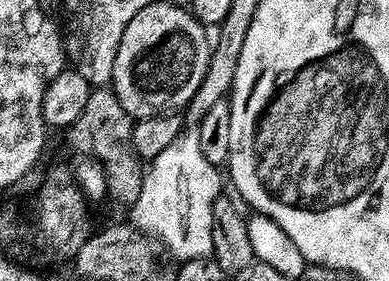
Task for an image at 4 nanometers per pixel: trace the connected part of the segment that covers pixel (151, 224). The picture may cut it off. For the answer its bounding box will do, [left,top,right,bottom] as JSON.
[131,131,223,261]

